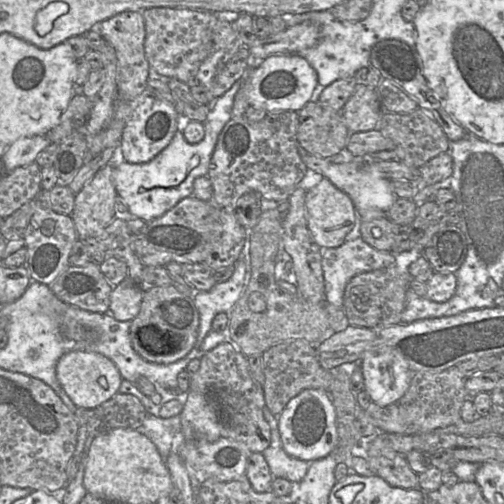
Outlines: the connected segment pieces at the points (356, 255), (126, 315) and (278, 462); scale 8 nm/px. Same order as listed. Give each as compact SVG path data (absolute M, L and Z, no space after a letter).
M361 237L352 241L345 241L336 248L322 249L322 272L324 277L324 291L326 302L343 307L343 296L347 283L356 275L376 269L381 265L395 263L395 256L389 251L380 251L367 244Z
M130 277L114 286L110 294L109 312L118 321L132 321L138 314L144 287Z
M266 407L264 418L270 426L271 440L269 446L262 451L270 472L274 478L284 478L293 483L299 483L306 475L313 461L304 461L288 455L283 447L278 431L278 417L275 417Z

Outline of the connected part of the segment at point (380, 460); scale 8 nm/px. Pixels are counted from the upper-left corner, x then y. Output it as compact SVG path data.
M365 455L365 458L374 474L391 486L405 489L418 488L418 474L410 468L404 456Z

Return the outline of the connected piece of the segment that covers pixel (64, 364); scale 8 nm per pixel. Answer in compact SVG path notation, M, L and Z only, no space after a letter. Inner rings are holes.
M84 350L65 353L57 362L58 382L67 396L78 408L94 409L118 393L122 377L115 364L107 357Z

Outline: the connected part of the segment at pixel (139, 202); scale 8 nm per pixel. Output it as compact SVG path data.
M249 54L248 65L240 79L221 97L208 105L210 111L203 123L205 135L202 141L196 144L186 141L183 135L184 120L182 120L183 123L179 123L171 142L154 159L140 164L122 161L114 167L113 180L119 202L130 214L149 223L162 216L182 199L192 195L195 179L207 176L218 137L225 125L232 119L231 113L236 93L244 81L249 78L252 70L260 63L251 58Z

